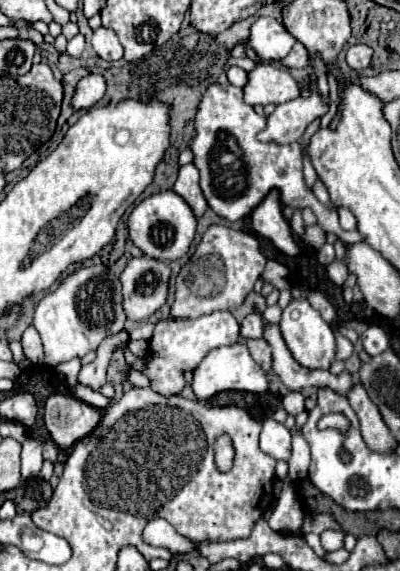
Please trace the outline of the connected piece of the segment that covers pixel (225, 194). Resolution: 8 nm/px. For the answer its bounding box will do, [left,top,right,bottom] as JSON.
[191,82,361,242]

